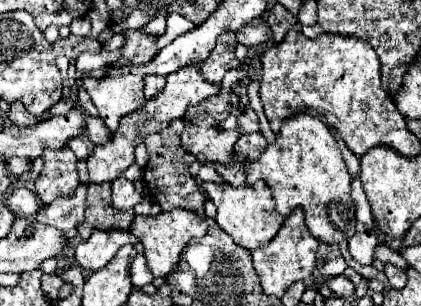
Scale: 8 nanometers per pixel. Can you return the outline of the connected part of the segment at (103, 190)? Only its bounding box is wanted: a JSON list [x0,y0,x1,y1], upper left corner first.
[78,182,134,238]

